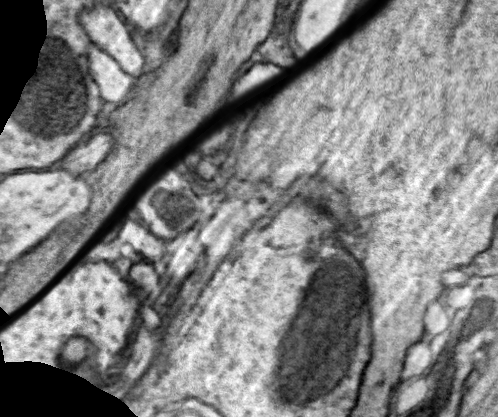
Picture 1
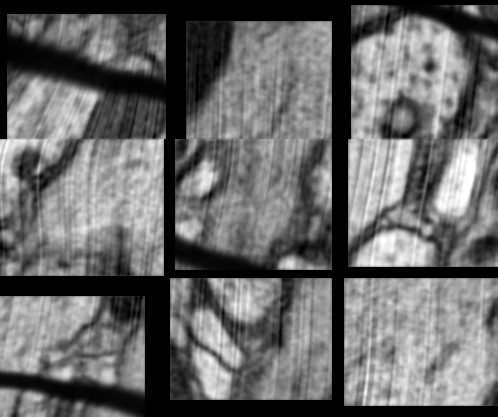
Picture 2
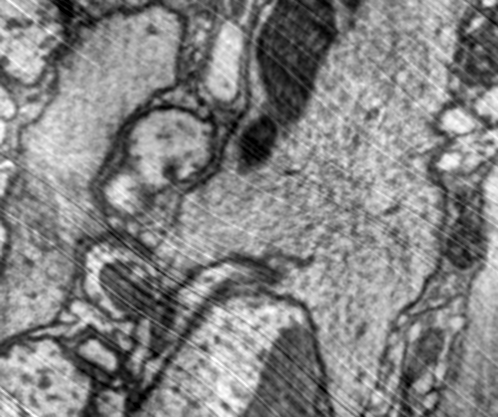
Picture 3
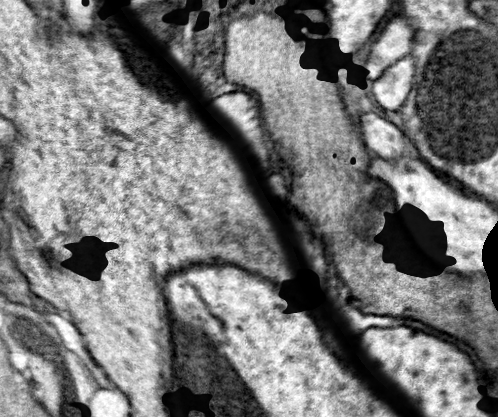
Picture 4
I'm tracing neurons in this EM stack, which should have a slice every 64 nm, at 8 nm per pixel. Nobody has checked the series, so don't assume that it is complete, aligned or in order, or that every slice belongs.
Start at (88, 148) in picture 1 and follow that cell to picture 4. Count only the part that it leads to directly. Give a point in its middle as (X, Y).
(378, 136)

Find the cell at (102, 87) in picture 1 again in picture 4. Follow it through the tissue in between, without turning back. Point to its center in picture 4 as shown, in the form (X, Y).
(390, 91)

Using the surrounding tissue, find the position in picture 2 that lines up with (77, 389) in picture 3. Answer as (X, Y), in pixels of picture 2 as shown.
(460, 75)

